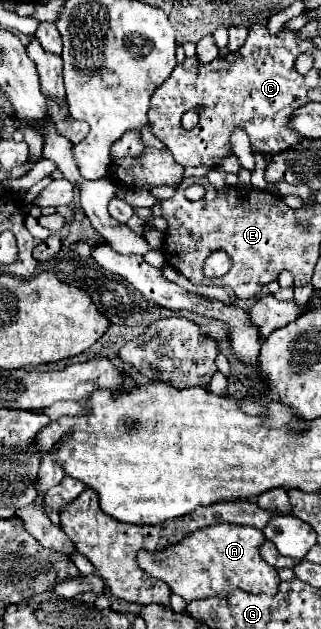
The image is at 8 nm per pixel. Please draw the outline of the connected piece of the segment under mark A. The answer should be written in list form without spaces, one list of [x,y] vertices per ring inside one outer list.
[[[214,524],[214,526],[206,526],[200,530],[194,530],[192,536],[188,534],[184,540],[180,540],[174,546],[168,546],[164,550],[140,550],[136,560],[138,566],[148,574],[154,576],[162,582],[166,582],[170,586],[170,590],[178,596],[182,596],[186,602],[196,600],[196,598],[210,598],[210,596],[222,596],[224,594],[224,586],[228,582],[234,584],[234,588],[250,592],[250,594],[276,594],[276,586],[280,584],[278,572],[276,568],[268,566],[258,552],[260,540],[264,540],[264,534],[256,528],[250,526],[232,526],[232,524]]]

